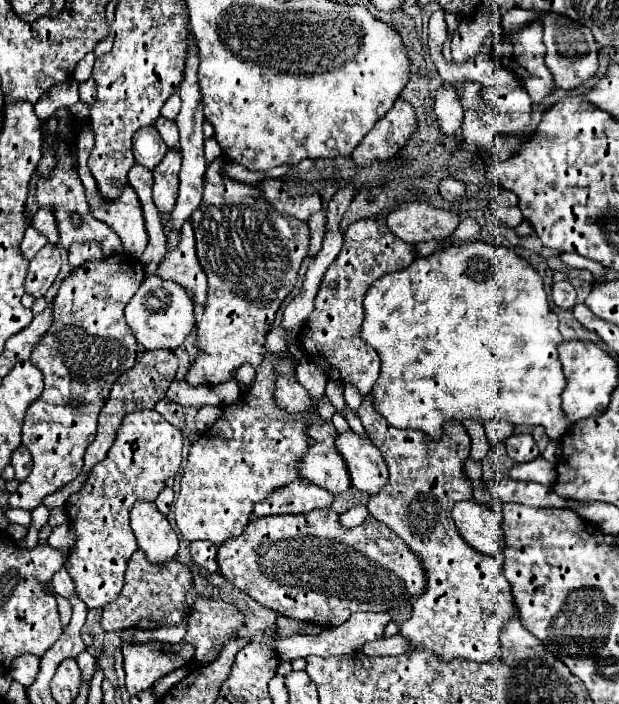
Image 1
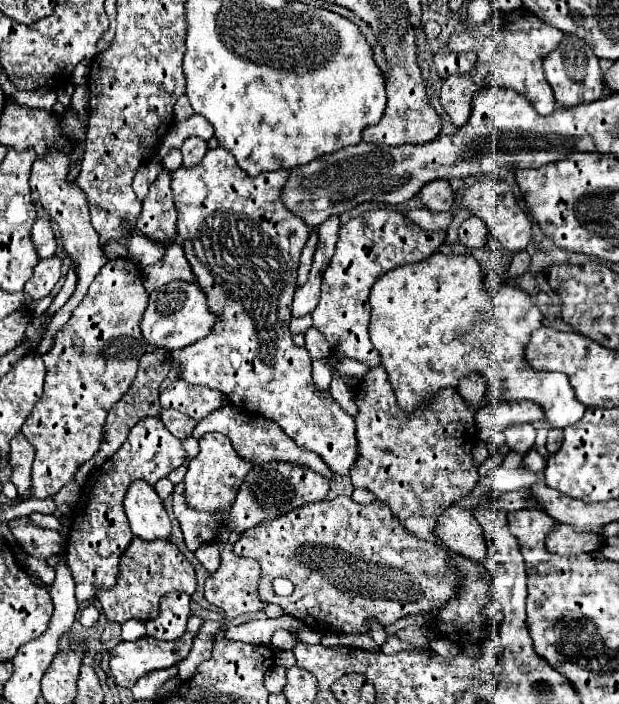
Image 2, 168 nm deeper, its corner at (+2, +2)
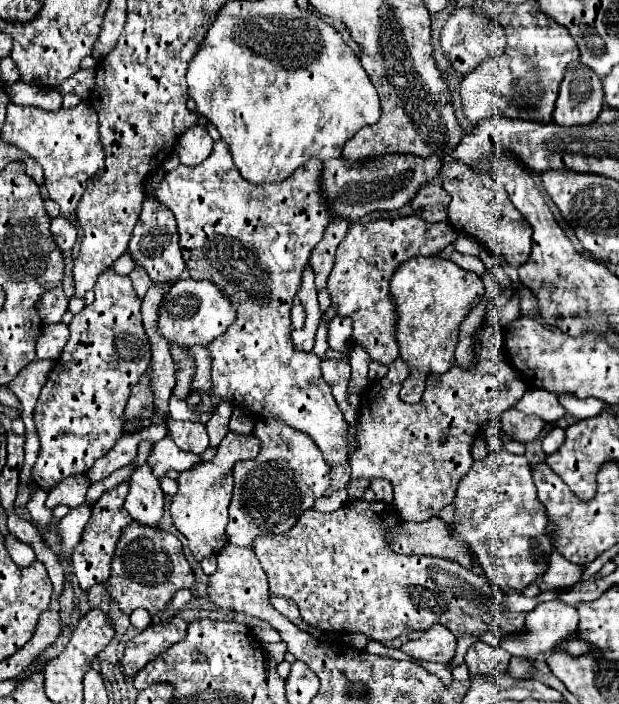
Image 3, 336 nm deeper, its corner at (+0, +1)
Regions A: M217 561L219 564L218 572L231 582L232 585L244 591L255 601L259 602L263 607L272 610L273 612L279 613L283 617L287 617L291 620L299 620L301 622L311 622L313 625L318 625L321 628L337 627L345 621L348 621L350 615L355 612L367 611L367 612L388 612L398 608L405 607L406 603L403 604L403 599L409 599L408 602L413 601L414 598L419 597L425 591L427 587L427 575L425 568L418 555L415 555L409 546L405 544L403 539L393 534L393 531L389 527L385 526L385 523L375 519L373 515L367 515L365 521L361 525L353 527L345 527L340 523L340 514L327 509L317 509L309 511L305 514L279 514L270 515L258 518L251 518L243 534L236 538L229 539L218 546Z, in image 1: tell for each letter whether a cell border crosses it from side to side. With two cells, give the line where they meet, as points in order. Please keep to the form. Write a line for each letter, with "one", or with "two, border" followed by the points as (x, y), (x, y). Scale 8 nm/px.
A: one

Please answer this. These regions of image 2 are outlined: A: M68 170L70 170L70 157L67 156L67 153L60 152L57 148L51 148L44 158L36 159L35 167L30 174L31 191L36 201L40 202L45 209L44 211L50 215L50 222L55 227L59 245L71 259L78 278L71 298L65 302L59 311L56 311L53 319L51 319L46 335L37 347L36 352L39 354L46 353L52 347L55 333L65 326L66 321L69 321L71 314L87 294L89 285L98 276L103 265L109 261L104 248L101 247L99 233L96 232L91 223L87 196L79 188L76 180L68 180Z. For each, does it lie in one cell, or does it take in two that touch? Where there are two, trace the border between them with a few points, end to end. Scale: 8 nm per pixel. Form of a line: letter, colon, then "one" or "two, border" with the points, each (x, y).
A: one

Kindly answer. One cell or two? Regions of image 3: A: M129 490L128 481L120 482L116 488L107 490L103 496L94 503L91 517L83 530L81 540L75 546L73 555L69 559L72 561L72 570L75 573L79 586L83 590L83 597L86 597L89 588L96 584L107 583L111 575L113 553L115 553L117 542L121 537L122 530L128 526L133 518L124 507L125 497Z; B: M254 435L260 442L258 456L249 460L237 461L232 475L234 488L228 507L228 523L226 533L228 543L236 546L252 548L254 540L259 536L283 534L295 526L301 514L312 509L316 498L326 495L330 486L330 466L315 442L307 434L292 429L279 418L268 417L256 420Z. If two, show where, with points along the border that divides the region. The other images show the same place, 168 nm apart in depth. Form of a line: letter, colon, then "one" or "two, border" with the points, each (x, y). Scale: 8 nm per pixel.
A: one
B: one

